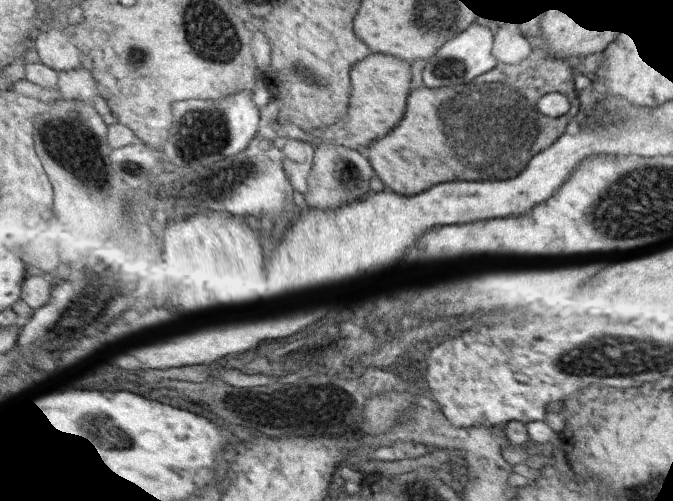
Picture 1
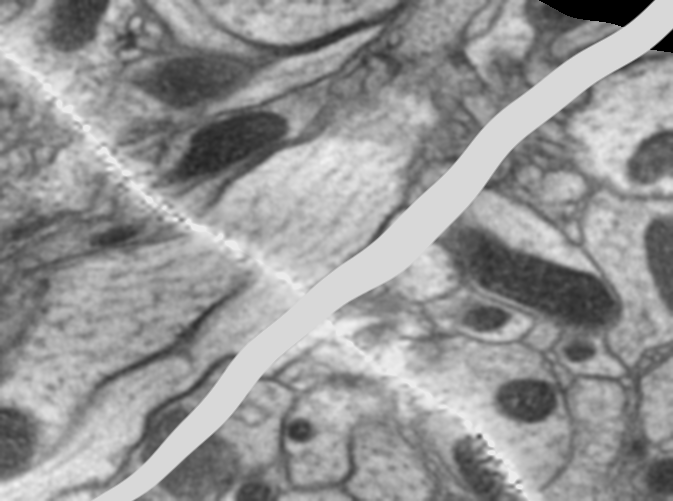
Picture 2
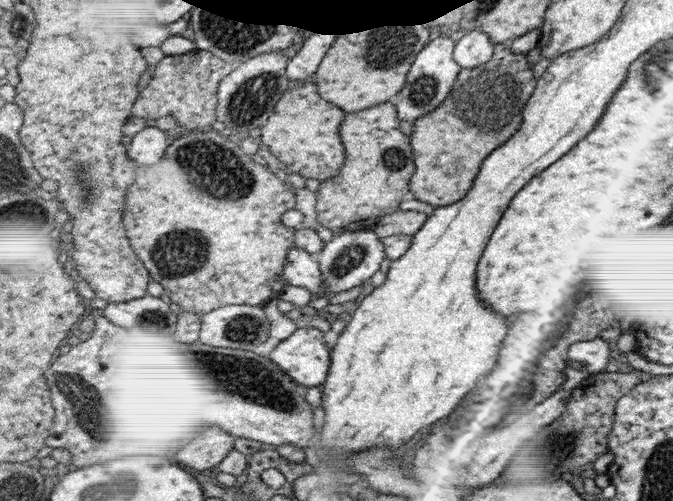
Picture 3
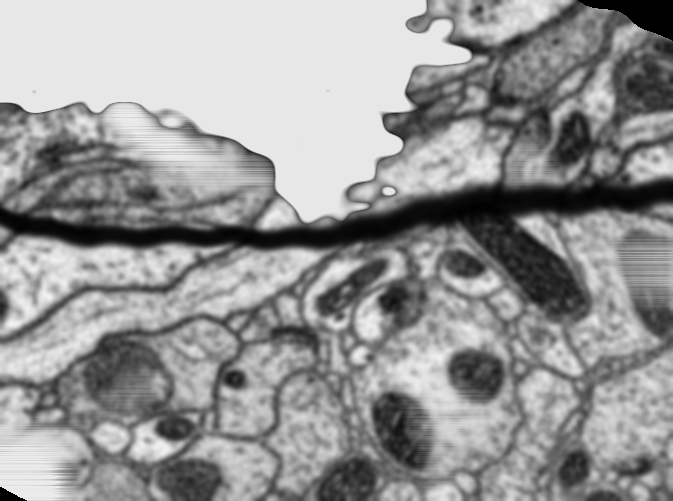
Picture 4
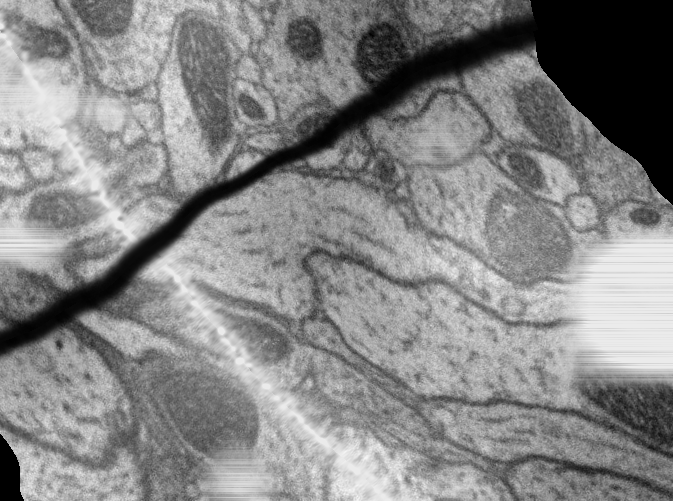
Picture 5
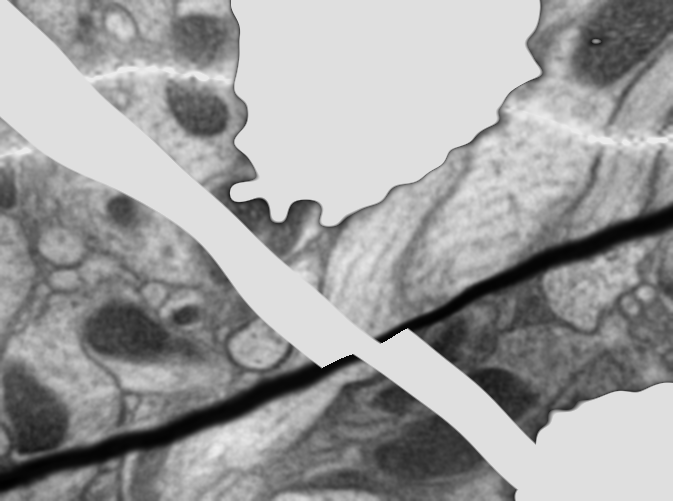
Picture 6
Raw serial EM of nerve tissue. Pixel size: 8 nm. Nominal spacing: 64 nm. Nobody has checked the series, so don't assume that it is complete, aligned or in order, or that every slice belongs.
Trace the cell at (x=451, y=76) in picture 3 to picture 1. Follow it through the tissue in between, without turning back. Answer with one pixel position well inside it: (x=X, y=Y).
(x=467, y=55)

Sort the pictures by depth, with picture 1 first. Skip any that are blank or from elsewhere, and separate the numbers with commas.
1, 6, 5, 4, 2, 3

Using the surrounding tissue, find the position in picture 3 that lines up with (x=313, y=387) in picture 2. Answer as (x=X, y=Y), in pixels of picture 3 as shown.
(x=392, y=208)

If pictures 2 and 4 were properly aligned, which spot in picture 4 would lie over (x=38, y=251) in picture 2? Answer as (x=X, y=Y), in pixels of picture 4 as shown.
(x=61, y=182)

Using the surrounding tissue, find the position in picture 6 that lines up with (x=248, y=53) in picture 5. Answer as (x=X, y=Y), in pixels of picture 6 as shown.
(x=136, y=288)

